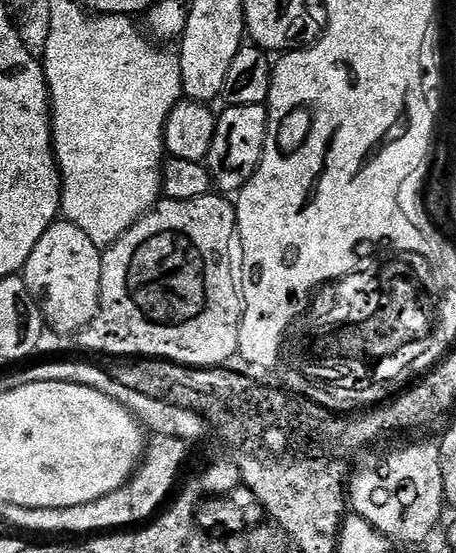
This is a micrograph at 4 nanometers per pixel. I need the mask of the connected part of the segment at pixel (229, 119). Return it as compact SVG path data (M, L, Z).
M226 105L223 110L217 114L216 135L212 135L212 147L204 164L217 192L234 195L254 178L254 172L258 170L268 135L268 115L266 105Z

